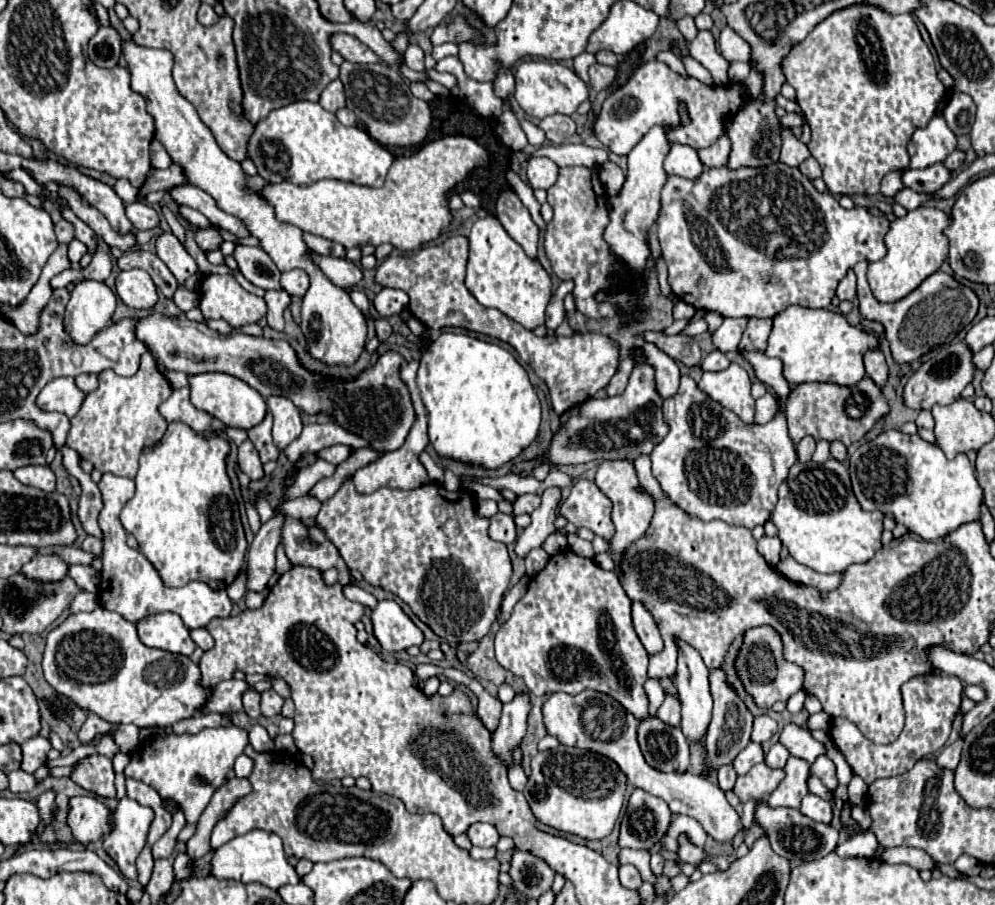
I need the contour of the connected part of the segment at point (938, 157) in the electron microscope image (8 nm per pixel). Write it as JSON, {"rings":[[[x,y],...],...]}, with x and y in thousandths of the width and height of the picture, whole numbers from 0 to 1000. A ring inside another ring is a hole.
{"rings":[[[947,128],[937,130],[927,144],[921,144],[913,157],[915,183],[931,186],[941,179],[949,179],[961,166],[961,150],[951,139]]]}

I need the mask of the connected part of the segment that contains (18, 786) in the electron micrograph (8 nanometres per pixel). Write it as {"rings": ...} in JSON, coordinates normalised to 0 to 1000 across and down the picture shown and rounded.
{"rings":[[[24,851],[10,853],[8,862],[10,862],[10,875],[30,875],[38,866],[38,862],[32,855],[26,855]]]}

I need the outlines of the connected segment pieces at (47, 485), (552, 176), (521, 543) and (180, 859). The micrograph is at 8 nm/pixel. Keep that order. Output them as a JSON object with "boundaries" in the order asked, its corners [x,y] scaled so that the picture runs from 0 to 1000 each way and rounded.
{"boundaries":[[[[22,515],[22,517],[14,519],[14,526],[22,535],[40,539],[44,544],[52,544],[56,539],[56,526],[48,515]]],[[[533,175],[531,177],[531,203],[535,208],[551,210],[561,199],[561,183],[553,175]]],[[[549,539],[545,546],[545,557],[533,568],[535,579],[523,590],[519,597],[519,612],[529,614],[533,608],[543,606],[547,597],[559,586],[557,575],[559,575],[559,564],[563,559],[563,539]]],[[[179,944],[177,950],[175,950],[175,970],[177,970],[177,972],[189,970],[189,966],[191,966],[191,957],[193,957],[191,946],[189,946],[189,944]]]]}

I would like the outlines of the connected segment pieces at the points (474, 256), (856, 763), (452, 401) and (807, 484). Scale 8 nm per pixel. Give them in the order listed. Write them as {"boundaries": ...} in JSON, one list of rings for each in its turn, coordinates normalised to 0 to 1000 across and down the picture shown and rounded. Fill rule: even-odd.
{"boundaries":[[[[496,239],[480,241],[472,256],[472,285],[468,301],[468,318],[488,338],[513,349],[531,365],[547,358],[547,343],[555,327],[555,312],[545,292],[531,285],[521,267],[517,267]]],[[[931,745],[931,747],[921,747],[913,751],[907,758],[907,769],[909,769],[909,780],[911,780],[911,802],[907,811],[903,813],[901,820],[896,822],[878,822],[866,813],[866,809],[860,804],[850,793],[836,793],[834,800],[834,815],[840,820],[844,827],[848,840],[856,849],[860,857],[864,857],[870,866],[882,862],[882,860],[894,860],[909,855],[915,851],[927,835],[937,833],[945,829],[957,807],[957,798],[965,785],[965,769],[967,769],[967,754],[961,747],[951,747],[951,745]]],[[[442,369],[422,396],[418,422],[432,457],[430,482],[442,504],[496,519],[517,508],[541,480],[543,442],[531,420],[531,411],[521,402],[515,389],[496,378],[486,378],[470,369]]],[[[832,506],[822,513],[800,510],[794,517],[792,530],[782,539],[782,555],[776,566],[776,577],[782,583],[782,594],[792,606],[794,614],[820,632],[838,634],[854,623],[872,621],[886,603],[886,566],[868,566],[854,539],[852,517]]]]}

